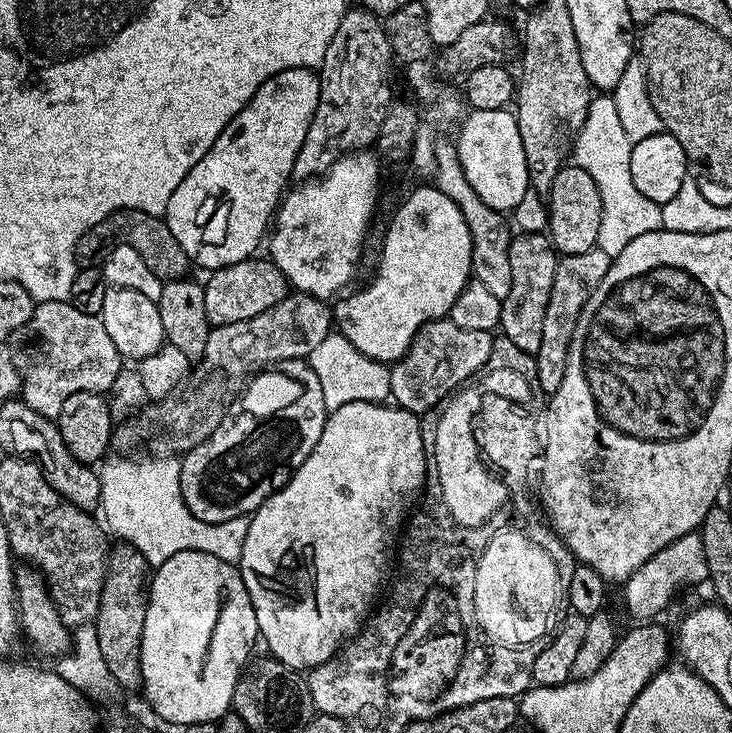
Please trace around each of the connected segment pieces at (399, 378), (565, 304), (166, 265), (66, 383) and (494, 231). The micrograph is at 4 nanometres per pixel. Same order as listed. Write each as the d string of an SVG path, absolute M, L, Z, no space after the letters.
M450 318L430 321L412 339L408 353L391 365L391 399L407 412L417 414L437 407L447 401L461 385L471 381L481 371L480 367L488 364L493 339L492 332L462 330L454 326Z
M597 247L586 250L586 254L570 254L557 259L554 286L550 290L550 302L546 305L546 318L542 321L542 346L538 346L534 354L541 393L551 394L558 390L558 386L562 386L562 374L566 374L566 358L570 354L574 326L578 326L578 318L590 294L598 290L598 282L606 278L606 270L610 270L611 265L612 257Z
M123 211L108 216L101 222L98 231L93 230L82 234L82 238L76 243L76 255L81 261L92 262L95 261L92 259L96 255L99 257L105 250L111 250L118 244L134 246L134 250L138 250L138 254L142 254L146 266L150 266L150 270L154 270L154 274L159 280L183 280L189 275L188 255L186 250L182 250L182 246L178 246L178 238L174 238L167 219L145 212Z
M67 299L62 300L42 300L33 307L32 317L27 326L25 326L23 335L36 336L36 340L28 340L24 344L24 353L19 353L18 367L20 370L20 385L19 395L22 397L26 406L30 406L30 410L36 410L38 414L49 418L59 417L62 410L62 402L66 402L66 398L70 398L70 394L75 392L99 392L101 394L107 393L114 386L114 382L118 378L118 374L122 371L122 357L118 352L118 348L114 346L113 339L106 332L106 327L99 316L91 316L90 314L82 314L82 310L78 310L74 305L68 303Z
M437 143L434 148L434 169L436 180L434 187L442 190L458 210L462 210L462 218L466 218L466 226L470 226L470 242L472 243L472 275L482 286L487 286L500 301L510 294L510 242L514 235L508 229L505 213L494 210L474 194L474 186L466 179L466 170L462 170L462 162L456 153L455 143Z

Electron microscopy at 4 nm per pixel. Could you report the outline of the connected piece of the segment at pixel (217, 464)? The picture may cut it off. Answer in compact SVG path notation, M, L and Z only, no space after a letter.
M304 362L295 368L296 376L280 372L284 370L255 373L214 434L183 453L180 489L194 518L217 524L255 512L266 497L288 483L289 476L318 446L330 410L324 404L318 374Z

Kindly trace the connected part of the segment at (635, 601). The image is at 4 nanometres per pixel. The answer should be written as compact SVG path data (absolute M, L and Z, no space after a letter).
M688 533L680 539L676 539L670 546L664 547L653 558L650 558L649 562L643 563L626 580L622 586L624 591L624 604L627 610L634 614L638 619L637 621L646 622L653 616L651 614L660 613L670 602L670 598L674 594L675 586L705 583L708 579L708 567L706 566L705 548L702 546L699 533Z

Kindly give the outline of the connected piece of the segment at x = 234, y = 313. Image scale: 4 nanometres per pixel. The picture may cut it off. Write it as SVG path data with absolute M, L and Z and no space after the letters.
M249 258L225 268L217 268L209 275L212 276L209 280L203 281L209 325L246 322L254 318L254 314L262 314L262 310L278 306L278 302L290 295L290 285L282 270L278 270L278 266L271 259L256 259Z

